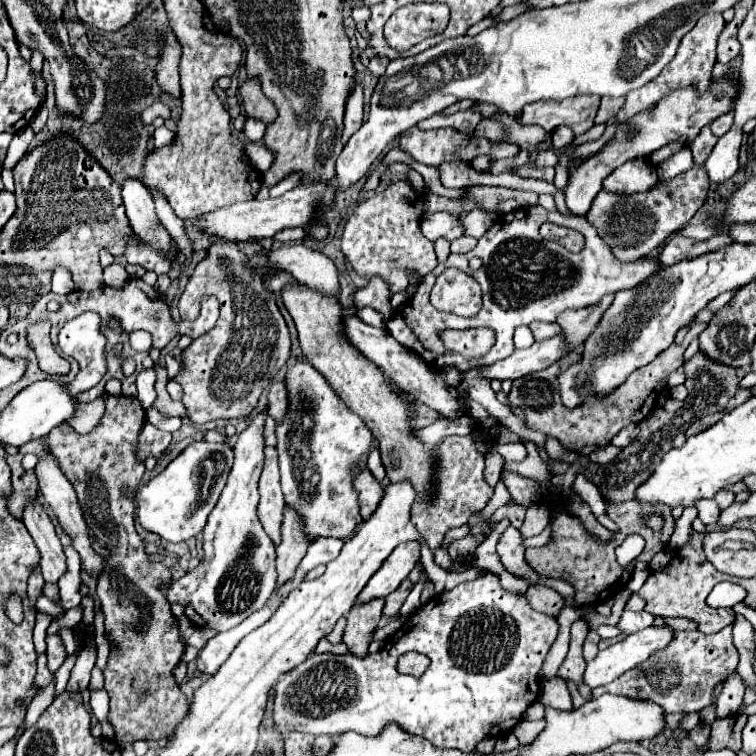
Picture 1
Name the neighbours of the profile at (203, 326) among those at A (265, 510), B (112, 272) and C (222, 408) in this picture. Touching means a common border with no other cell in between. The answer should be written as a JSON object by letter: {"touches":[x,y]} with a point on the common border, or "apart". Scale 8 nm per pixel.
{"A":"apart","B":{"touches":[116,286]},"C":{"touches":[199,314]}}

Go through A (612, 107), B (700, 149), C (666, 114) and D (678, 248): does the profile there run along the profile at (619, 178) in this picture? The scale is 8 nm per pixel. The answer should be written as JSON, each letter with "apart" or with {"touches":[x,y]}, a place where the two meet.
{"A":"apart","B":{"touches":[629,194]},"C":{"touches":[620,165]},"D":"apart"}

